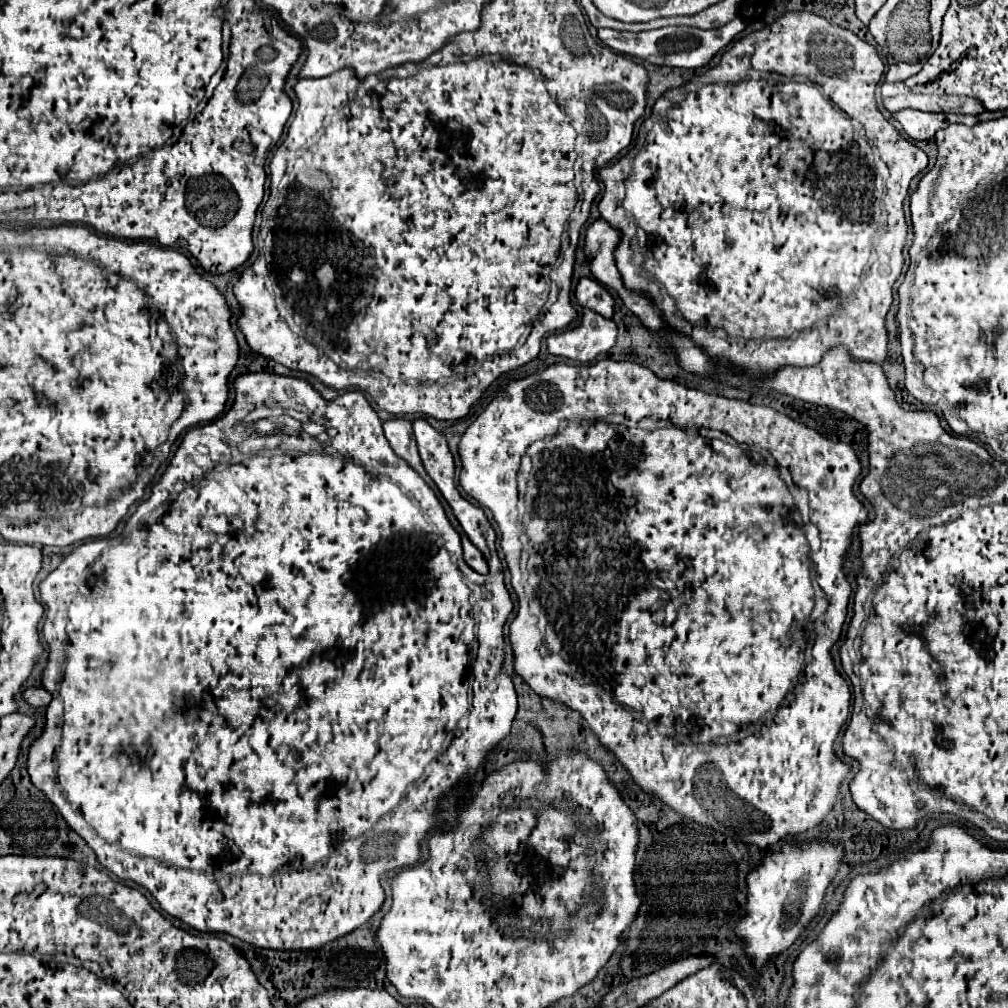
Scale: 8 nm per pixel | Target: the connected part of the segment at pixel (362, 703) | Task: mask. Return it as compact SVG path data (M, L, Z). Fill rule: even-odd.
M249 372L249 374L241 374L241 376L237 376L237 378L235 378L235 382L233 382L233 386L235 386L235 402L233 402L233 406L231 406L231 408L229 408L229 412L227 412L227 414L225 414L225 416L223 416L223 418L219 418L219 420L213 420L213 422L209 422L209 424L205 424L205 426L199 426L199 428L193 428L193 430L189 430L189 432L187 432L187 434L185 434L185 438L183 438L183 440L181 440L181 446L179 446L179 448L177 448L177 452L175 452L175 456L173 456L173 458L171 458L171 462L169 462L169 466L167 466L167 470L165 470L165 472L163 472L163 476L161 476L161 478L159 478L159 482L157 482L157 484L155 484L155 486L153 486L153 492L151 492L151 498L149 498L149 500L145 500L145 502L143 502L143 504L139 504L139 506L137 506L137 510L135 510L135 514L133 514L133 516L131 516L131 518L129 518L129 520L127 520L127 524L125 524L125 528L123 528L123 532L121 532L121 536L117 536L117 538L101 538L101 540L89 540L89 542L85 542L85 544L79 544L79 546L77 546L77 548L73 548L73 552L71 552L71 554L67 554L67 556L65 556L65 558L63 558L63 560L61 560L61 564L59 564L59 566L57 566L57 568L55 568L55 570L53 570L53 572L51 572L51 574L49 574L49 576L47 576L47 578L45 578L45 580L43 580L43 582L41 582L41 586L39 586L39 592L41 592L41 600L43 600L43 604L45 604L45 606L47 606L47 618L45 618L45 624L43 624L43 638L45 638L45 640L47 640L47 644L49 644L49 648L51 648L51 654L49 654L49 662L47 662L47 668L45 668L45 672L43 672L43 686L45 686L45 690L49 690L49 692L51 692L51 694L53 694L53 700L51 700L51 704L49 704L49 708L47 708L47 722L45 722L45 730L43 730L43 734L41 734L41 736L39 736L39 738L37 738L37 740L35 740L35 742L33 742L33 744L31 744L31 750L29 750L29 760L27 760L27 772L29 772L29 776L31 776L31 782L33 782L33 784L35 784L35 786L37 786L37 788L39 788L39 790L43 790L43 792L45 792L45 796L47 796L47 798L49 798L49 800L51 800L51 802L53 802L53 804L55 804L55 806L57 806L57 810L59 810L59 812L61 812L61 816L63 816L63 818L65 818L65 822L67 822L67 824L69 824L69 826L71 826L71 828L73 828L73 830L75 830L75 832L77 832L77 834L79 834L79 836L81 836L81 838L83 838L83 840L85 840L85 842L87 842L87 844L89 844L89 846L91 846L91 848L93 848L93 850L95 850L95 854L97 854L97 860L99 860L99 862L101 862L101 864L103 864L103 866L105 866L105 868L107 868L107 870L109 870L109 872L113 872L113 874L115 874L115 876L119 876L119 878L121 878L121 880L133 880L133 882L137 882L137 884L139 884L139 886L143 886L143 888L147 888L147 890L149 890L149 892L151 892L151 894L153 894L153 898L155 898L155 900L157 900L157 902L159 902L159 904L161 904L161 908L163 908L163 910L165 910L165 912L167 912L167 914L171 914L171 916L175 916L175 918L179 918L179 920L181 920L181 922L185 922L185 924L189 924L189 926L193 926L193 928L195 928L195 930L199 930L199 932L225 932L225 934L231 934L231 936L235 936L235 938L239 938L239 940L243 940L243 942L249 942L249 944L253 944L253 946L259 946L259 948L273 948L273 950L313 950L313 948L319 948L319 946L323 946L323 944L327 944L327 942L333 942L333 940L337 940L337 938L341 938L341 936L345 936L345 934L349 934L349 932L353 932L353 930L355 930L355 928L359 928L359 926L363 926L363 924L365 924L365 922L369 922L369 918L371 918L371 916L373 916L373 914L375 914L375 912L377 912L377 910L379 910L379 908L381 908L381 906L383 906L383 902L385 902L385 892L383 892L383 886L381 886L381 878L383 878L383 876L385 876L385 874L387 874L387 872L393 872L393 870L395 870L395 868L397 868L397 870L399 870L399 868L405 868L405 866L415 866L415 864L417 864L417 862L419 862L419 860L421 860L421 840L423 840L423 838L425 838L425 836L427 836L427 834L429 834L429 832L431 832L431 830L435 830L435 828L443 828L443 826L445 826L445 822L443 822L443 820L439 820L439 818L437 818L437 816L439 816L439 800L443 800L443 796L445 796L445 794L449 794L449 792L451 792L451 790L455 790L455 788L457 788L457 786L461 786L461 784L465 784L465 786L469 786L469 784L471 784L471 778L473 778L473 776L475 776L475 772L477 772L477 770L479 770L479 768L481 768L481 764L483 764L483 762L485 762L485 756L487 756L487 754L489 754L489 752L491 752L491 750L493 750L493 748L495 748L495 746L497 746L497 744L499 744L499 742L501 742L501 740L503 740L503 738L505 738L505 736L509 736L509 732L511 732L511 722L513 722L513 718L515 718L515 714L517 714L517 696L515 696L515 688L513 688L513 682L511 682L511 678L509 678L509 676L503 676L503 672L501 672L501 662L503 662L503 626L505 626L505 622L507 622L507 618L509 618L509 614L511 614L511 612L513 612L513 602L511 602L511 598L509 598L509 594L507 594L507 588L505 588L505 584L503 584L503 572L501 572L501 560L499 560L499 558L497 558L497 550L493 550L493 544L495 544L495 530L493 530L493 528L491 528L491 524L489 524L489 520L487 520L487 516L485 516L485 512L483 512L483 510L481 510L481 508L479 508L479 506L475 506L475 504L471 504L471 502L469 502L469 500L465 500L465 498L463 498L463 496L461 496L461 494L459 494L459 490L457 490L457 488L455 488L455 482L453 482L453 476L455 476L455 462L453 462L453 456L451 456L451 452L449 452L449 446L447 446L447 440L445 440L445 436L443 436L443 434L439 434L439 432L437 432L437 430L435 430L435 428L433 428L433 426L431 426L431 424L429 424L429 422L427 422L427 420L425 420L425 418L417 418L417 420L415 420L415 422L413 422L413 430L411 430L411 422L409 422L409 420L405 420L405 418L393 418L393 420L387 420L387 422L383 422L383 428L381 428L381 420L379 420L379 416L377 416L377 412L375 412L375 410L373 410L373 408L371 408L371 406L369 406L369 402L367 402L367 400L365 400L365 394L363 394L363 392L361 392L361 390L349 390L349 392L345 392L345 394L341 394L341 396L339 396L339 398L335 398L335 400L325 400L325 398L323 398L323 396L321 396L321 394L319 394L319 392L317 392L317 390L315 390L315 388L313 388L313 386L311 386L311 384L309 384L309 382L307 382L307 380L305 380L305 378L295 378L295 376L279 376L279 374L273 374L273 372ZM273 410L299 410L299 412L305 412L305 414L307 414L307 416L309 416L309 418L311 418L311 420L315 420L315 422L319 422L319 420L321 420L321 422L323 422L323 424L325 424L325 426L327 426L327 428L333 428L333 430L335 430L335 432L337 432L337 434L335 434L335 436L333 436L333 438L331 438L331 442L329 442L329 446L327 446L327 452L333 452L333 454L339 454L339 456L343 456L343 458L349 458L349 460L343 460L343 458L337 458L337 456L331 456L331 454L319 454L319 452L309 452L309 454L303 454L303 452L291 452L291 454L277 454L277 456L249 456L249 458L245 458L245 460L243 460L243 462L239 462L239 464L231 464L231 462L223 462L223 460L231 460L231 458L233 458L233 454L237 454L237 452L241 452L241 454L243 454L243 456L247 456L247 454L257 454L257 452L261 452L261 450L275 450L275 448L279 448L279 446L281 446L281 444L273 444L273 440L271 440L271 436L269 436L269 434L273 434L273 432L265 432L265 434L263 434L263 432L259 432L259 430L255 430L255 428L253 428L253 422L255 422L255 420L259 420L259 418L265 418L265 416L271 416L271 414L275 414L275 412L273 412ZM243 442L249 442L249 446L245 446L245 450L241 450L241 444L243 444ZM427 474L429 474L429 476L431 476L431 478L433 478L433 482L435 482L435 484L437 484L437 488L439 488L439 490L441 490L441 494L443 494L443 496L445 496L445 500L447 500L447 502L449 502L449 506L451 506L451 508L453 508L453 514L455 514L455 518L457 518L457 520L459 520L459 524L461 524L461 528L463 528L463 532L465 532L465 534L467 534L467 536L469 536L469 538L467 538L467 536L465 536L465 534L461 534L461 540L459 540L459 534L457 534L457 532L455 532L455 528L453 528L453 526L451 526L451 524L449 524L449 520L447 520L447 516L445 516L445 512L443 512L443 506L441 506L441 502L439 502L439 500L437 500L437 496L435 496L435 492L433 492L433 490L431 490L431 488L429 488L429 486L427 486L427 484L425 484L425 480L429 480L429 476L427 476ZM489 550L493 550L493 554L491 554L491 574L487 574L487 570L489 570L489 568L487 568L487 560L485 560L485 558L489 558ZM225 796L229 796L229 798L235 798L235 802L239 802L239 812L235 812L235 814L233 814L233 816L231 816L231 818L229 818L229 816L227 816L227 818L225 818L225 816L223 816L223 808L225 808L225 804L223 804L223 798L225 798Z

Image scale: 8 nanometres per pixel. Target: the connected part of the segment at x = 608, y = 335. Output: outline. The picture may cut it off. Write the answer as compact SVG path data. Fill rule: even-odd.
M585 308L581 324L575 328L547 336L547 350L553 356L563 356L579 362L591 362L615 344L617 326L613 320Z

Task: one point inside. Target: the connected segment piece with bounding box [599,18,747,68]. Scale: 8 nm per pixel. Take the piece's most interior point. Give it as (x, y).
(681, 46)

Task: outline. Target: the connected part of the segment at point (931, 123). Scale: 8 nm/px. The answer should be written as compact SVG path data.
M899 110L895 112L895 118L899 120L903 132L913 140L931 140L937 130L961 122L961 124L973 124L979 120L993 120L997 118L997 112L985 112L977 116L969 114L933 114L933 112L921 112L921 110Z

